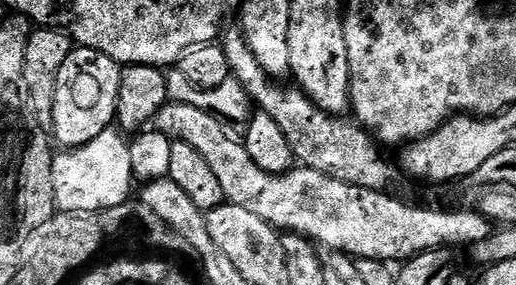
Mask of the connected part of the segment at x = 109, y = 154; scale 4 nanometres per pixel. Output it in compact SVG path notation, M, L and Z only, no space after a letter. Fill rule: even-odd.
M109 127L76 150L59 152L53 158L52 178L57 208L61 212L106 210L125 205L134 186L129 144L115 128Z

